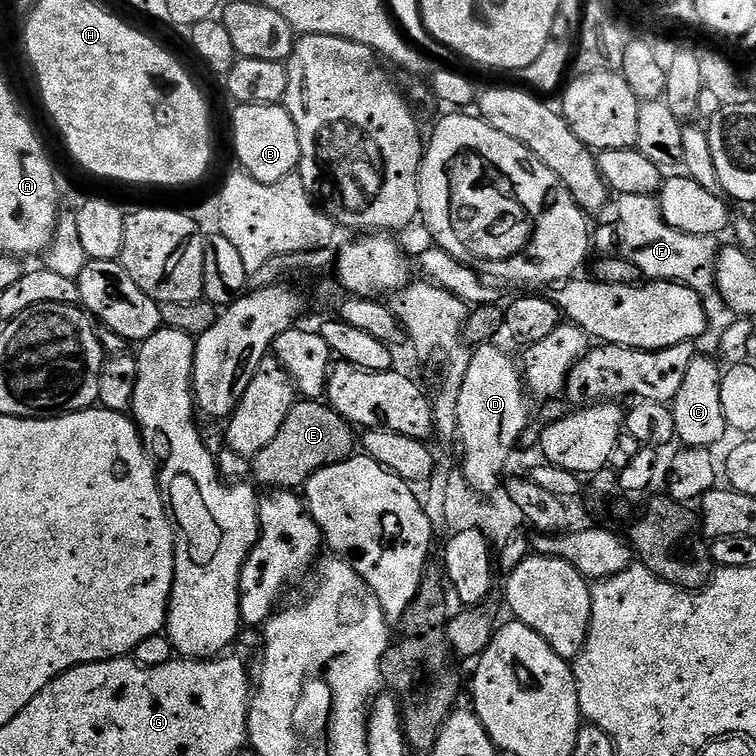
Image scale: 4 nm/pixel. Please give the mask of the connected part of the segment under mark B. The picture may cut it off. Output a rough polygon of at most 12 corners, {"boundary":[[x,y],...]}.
{"boundary":[[279,104],[232,116],[239,167],[267,184],[300,166],[294,118]]}

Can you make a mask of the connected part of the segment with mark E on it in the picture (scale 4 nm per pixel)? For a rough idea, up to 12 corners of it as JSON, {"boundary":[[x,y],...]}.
{"boundary":[[301,399],[251,459],[253,481],[301,489],[356,448],[353,425]]}

